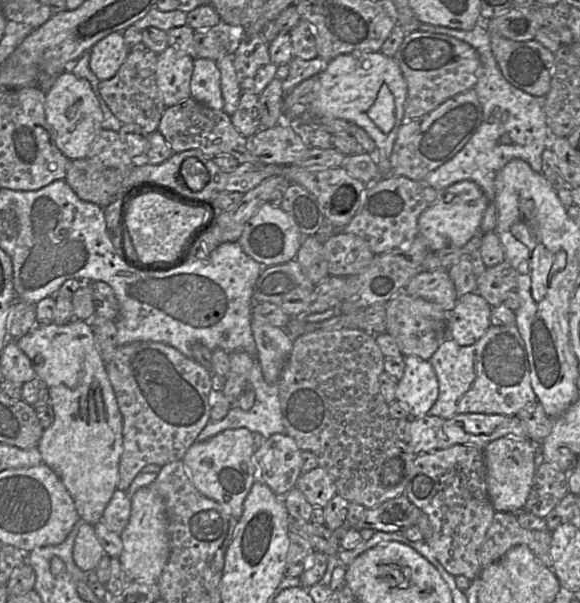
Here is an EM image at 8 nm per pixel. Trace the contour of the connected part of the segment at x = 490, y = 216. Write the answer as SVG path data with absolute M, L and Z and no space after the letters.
M484 20L479 21L472 30L452 29L421 23L419 31L445 34L464 41L472 46L480 60L478 79L474 86L482 105L483 121L465 146L449 161L430 172L422 183L436 189L437 192L463 181L475 182L487 198L487 207L480 225L483 233L493 231L497 225L497 206L495 181L501 169L513 159L528 163L536 173L542 174L542 153L545 148L547 120L543 110L543 101L512 84L502 75L492 53L490 33Z

